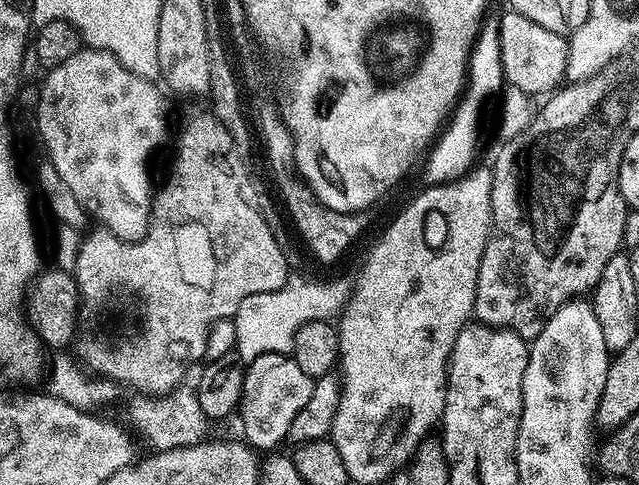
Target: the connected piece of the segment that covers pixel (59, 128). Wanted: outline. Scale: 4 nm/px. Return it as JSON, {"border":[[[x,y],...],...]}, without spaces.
{"border":[[[82,47],[66,63],[47,70],[44,86],[39,86],[40,101],[36,105],[35,132],[40,132],[48,148],[46,157],[74,191],[78,203],[87,209],[101,226],[117,233],[124,241],[138,241],[148,229],[152,215],[154,185],[148,182],[148,156],[164,141],[168,121],[164,118],[161,86],[147,77],[130,72],[106,51]]]}

